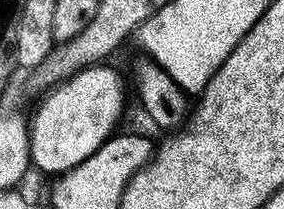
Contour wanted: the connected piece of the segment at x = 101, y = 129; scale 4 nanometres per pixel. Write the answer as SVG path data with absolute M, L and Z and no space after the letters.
M110 66L83 68L75 76L49 89L37 101L38 109L28 120L30 163L35 169L53 174L72 170L84 162L84 158L96 154L96 150L115 135L122 107L126 104L126 92L122 89L121 78L106 67Z

